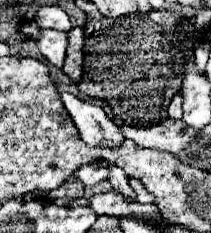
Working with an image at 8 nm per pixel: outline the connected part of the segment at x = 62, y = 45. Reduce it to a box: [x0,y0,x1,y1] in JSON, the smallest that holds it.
[37,30,67,68]

